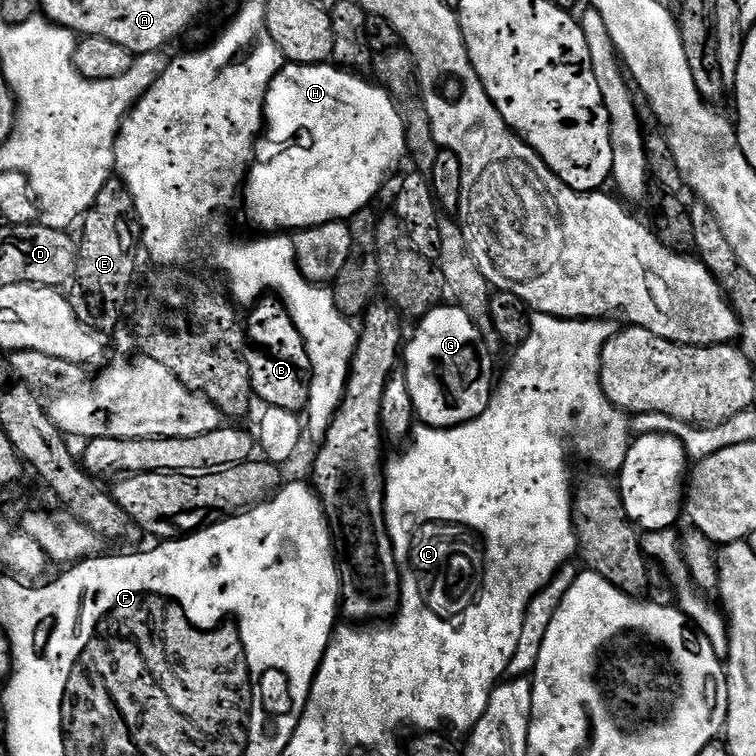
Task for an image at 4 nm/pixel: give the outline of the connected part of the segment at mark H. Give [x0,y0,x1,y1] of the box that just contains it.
[242,62,406,234]

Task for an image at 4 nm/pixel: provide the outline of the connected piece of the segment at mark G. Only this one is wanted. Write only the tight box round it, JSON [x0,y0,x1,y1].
[402,306,494,428]

